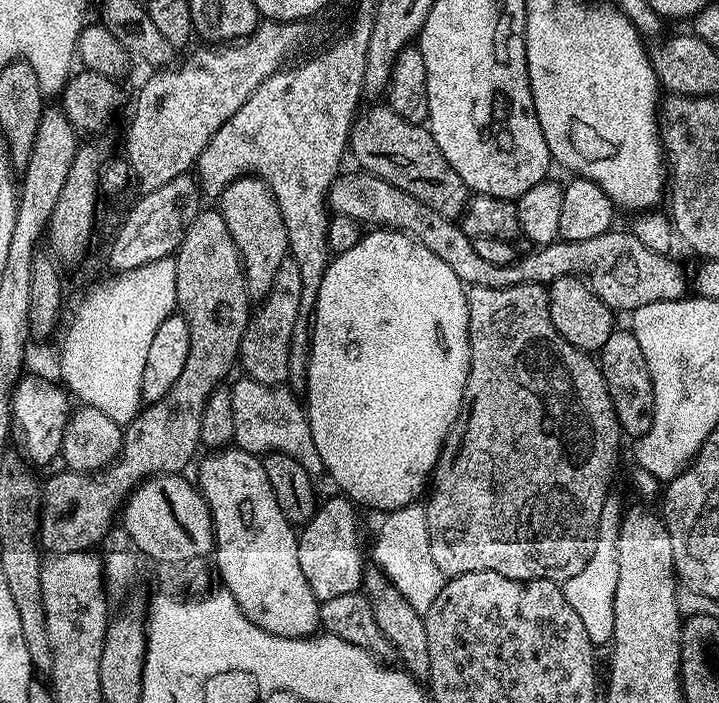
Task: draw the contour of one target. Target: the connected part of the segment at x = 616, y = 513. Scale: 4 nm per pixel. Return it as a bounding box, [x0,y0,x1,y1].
[563,494,626,645]

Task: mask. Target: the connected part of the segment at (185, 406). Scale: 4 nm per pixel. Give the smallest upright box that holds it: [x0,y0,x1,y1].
[38,210,250,554]

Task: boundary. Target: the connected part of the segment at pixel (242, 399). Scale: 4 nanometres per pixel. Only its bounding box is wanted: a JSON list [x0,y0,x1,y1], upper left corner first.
[231,378,325,478]

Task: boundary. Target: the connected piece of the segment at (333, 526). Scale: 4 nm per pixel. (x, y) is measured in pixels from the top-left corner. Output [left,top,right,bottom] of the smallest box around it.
[298,494,364,602]

